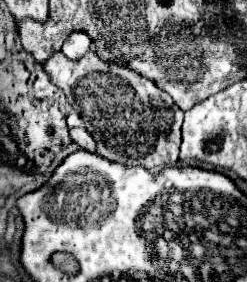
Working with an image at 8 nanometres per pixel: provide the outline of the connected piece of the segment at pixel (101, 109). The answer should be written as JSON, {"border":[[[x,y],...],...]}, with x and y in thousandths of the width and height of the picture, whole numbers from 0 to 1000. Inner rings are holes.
{"border":[[[381,167],[324,209],[275,209],[251,181],[219,181],[170,238],[202,287],[267,330],[275,365],[316,394],[348,465],[381,486],[405,550],[502,585],[575,585],[591,599],[721,578],[745,394],[680,330],[640,316],[632,294],[567,273],[518,238],[413,216]],[[567,415],[583,415],[583,436],[567,436]]]}

